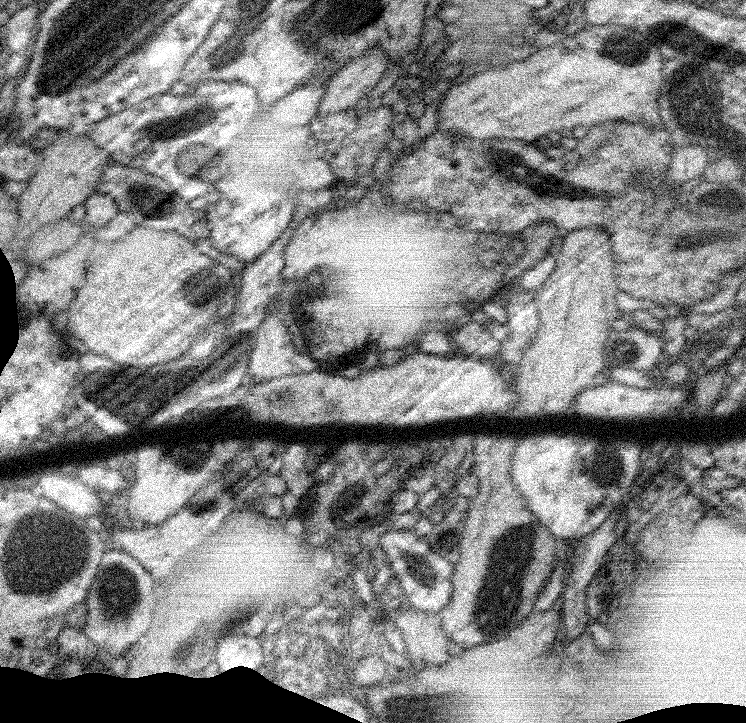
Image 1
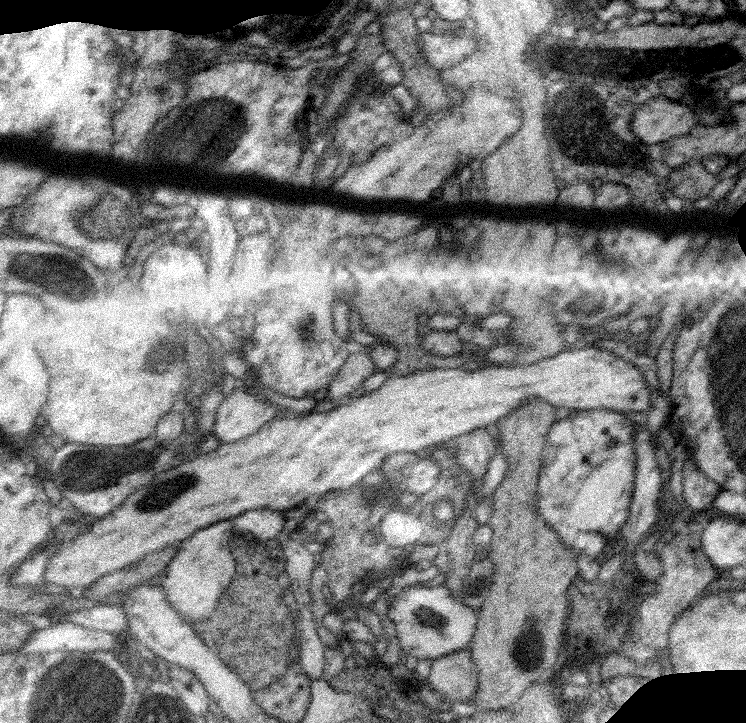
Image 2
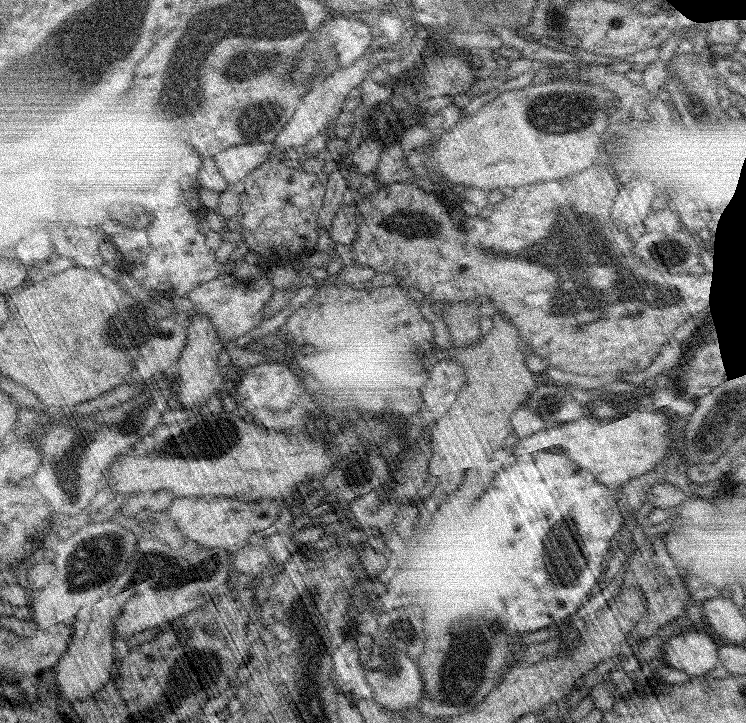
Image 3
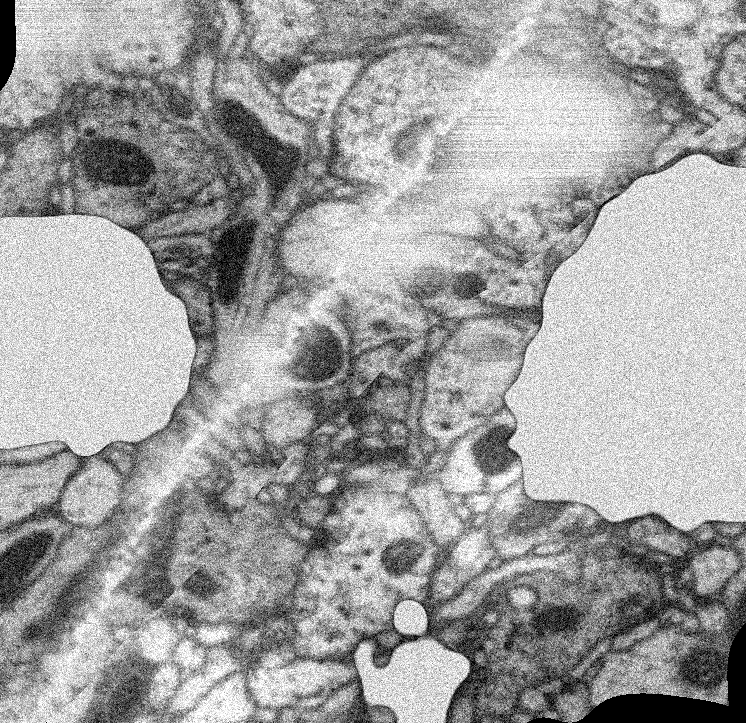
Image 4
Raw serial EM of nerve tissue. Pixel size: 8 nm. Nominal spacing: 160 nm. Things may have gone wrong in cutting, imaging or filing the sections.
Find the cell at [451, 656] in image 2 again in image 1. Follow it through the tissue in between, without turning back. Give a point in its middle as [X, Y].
[423, 636]

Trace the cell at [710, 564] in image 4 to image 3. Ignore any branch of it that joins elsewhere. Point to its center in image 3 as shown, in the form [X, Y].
[693, 653]

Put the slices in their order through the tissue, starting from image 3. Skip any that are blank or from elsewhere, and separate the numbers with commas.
3, 1, 2, 4

